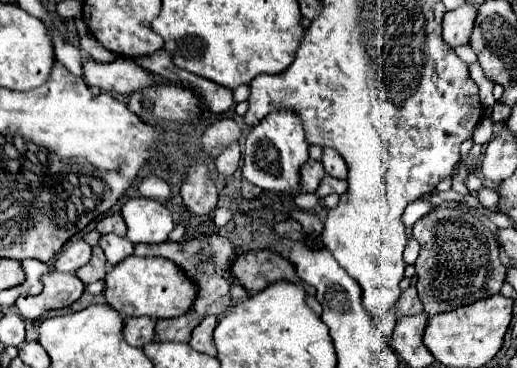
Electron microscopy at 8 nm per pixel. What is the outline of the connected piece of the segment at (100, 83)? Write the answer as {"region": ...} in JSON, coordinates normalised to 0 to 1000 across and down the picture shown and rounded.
{"region":[[[226,158],[211,174],[191,168],[164,168],[161,174],[161,217],[172,234],[188,234],[199,250],[226,250],[226,255],[253,255],[273,239],[288,239],[300,228],[296,201],[265,168],[246,158]]]}

